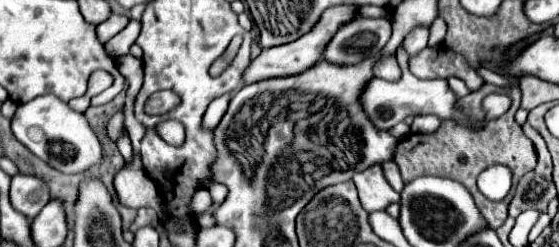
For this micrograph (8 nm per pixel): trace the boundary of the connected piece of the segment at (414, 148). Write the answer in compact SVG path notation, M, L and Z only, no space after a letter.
M484 85L482 89L478 89L476 93L470 93L466 97L460 99L460 103L464 103L464 107L468 107L468 111L472 111L472 115L476 115L476 119L484 119L484 111L482 111L482 99L490 93L506 93L510 99L512 99L512 105L510 109L498 117L498 119L492 119L492 121L486 121L484 125L484 131L472 131L468 127L460 127L458 123L442 123L438 131L430 133L430 135L410 135L406 139L400 141L398 149L396 149L396 155L394 155L394 161L398 163L400 167L400 173L402 173L402 179L408 183L416 177L422 177L422 175L438 175L438 177L448 177L448 179L454 179L458 183L462 183L474 197L476 201L476 207L480 209L480 213L484 215L486 223L492 227L492 229L498 229L506 217L508 217L508 203L514 195L514 191L510 191L502 201L490 201L486 199L478 187L476 187L476 179L478 175L490 167L490 165L506 165L512 169L512 187L518 183L518 179L534 167L534 155L536 151L534 145L522 131L522 127L514 121L514 113L518 111L520 107L520 91L518 91L518 85L510 87L510 89L500 89L500 87L494 87L494 85Z

